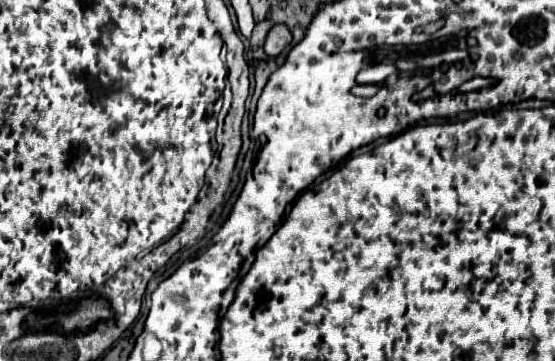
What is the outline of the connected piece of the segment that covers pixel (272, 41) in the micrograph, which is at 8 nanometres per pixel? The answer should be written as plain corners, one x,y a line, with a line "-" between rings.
274,24
266,36
264,52
268,56
278,56
290,42
292,42
292,34
290,34
288,26
286,24

